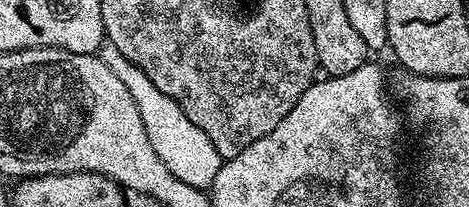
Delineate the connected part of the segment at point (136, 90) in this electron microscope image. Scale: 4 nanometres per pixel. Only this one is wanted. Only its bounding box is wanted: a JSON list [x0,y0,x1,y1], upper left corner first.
[99,45,223,189]

